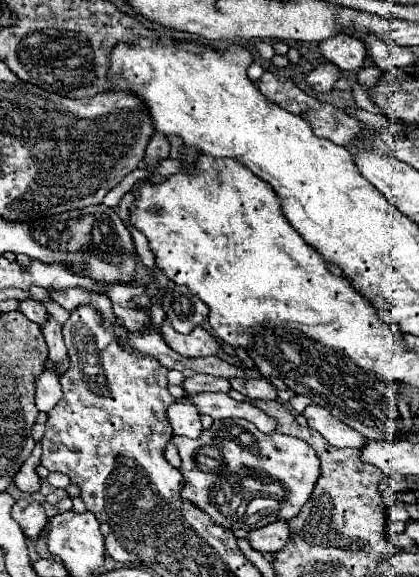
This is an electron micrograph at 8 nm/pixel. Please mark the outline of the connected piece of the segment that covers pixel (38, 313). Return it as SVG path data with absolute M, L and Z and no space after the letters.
M27 299L27 301L19 301L19 307L17 311L21 311L27 319L35 321L35 323L43 323L47 319L47 311L45 311L45 305L41 301L33 301L33 299Z

